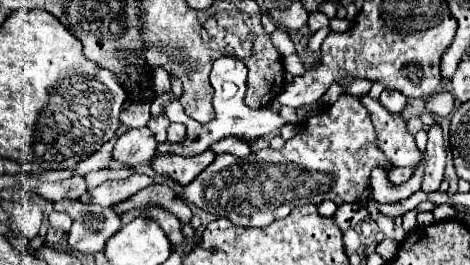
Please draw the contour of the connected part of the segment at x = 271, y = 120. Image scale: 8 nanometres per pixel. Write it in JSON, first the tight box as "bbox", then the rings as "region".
{"bbox":[155,56,285,156],"region":[[[221,56],[213,62],[213,70],[211,70],[211,86],[215,90],[215,96],[213,96],[213,108],[215,108],[215,118],[207,124],[199,124],[195,120],[188,117],[183,107],[178,100],[173,101],[165,108],[164,114],[169,119],[175,119],[175,121],[183,121],[186,126],[185,140],[181,142],[161,142],[157,144],[157,150],[155,150],[155,156],[161,156],[161,154],[179,154],[179,156],[197,156],[197,154],[203,154],[205,150],[211,148],[211,144],[219,142],[221,138],[227,138],[227,136],[235,136],[235,138],[241,138],[241,140],[247,140],[247,142],[253,142],[265,134],[269,134],[271,130],[277,130],[285,124],[285,120],[279,116],[279,114],[273,114],[271,110],[265,110],[265,108],[259,108],[259,110],[253,110],[249,106],[245,106],[243,102],[243,94],[245,94],[245,80],[247,80],[247,68],[241,60],[233,58],[233,56]]]}

